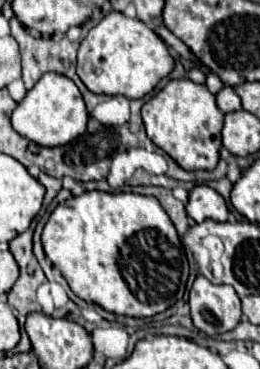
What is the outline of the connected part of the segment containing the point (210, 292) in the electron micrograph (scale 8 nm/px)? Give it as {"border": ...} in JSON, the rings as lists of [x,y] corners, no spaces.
{"border":[[[197,275],[189,291],[193,325],[215,337],[237,327],[241,319],[241,301],[231,285],[215,285],[203,275]]]}

